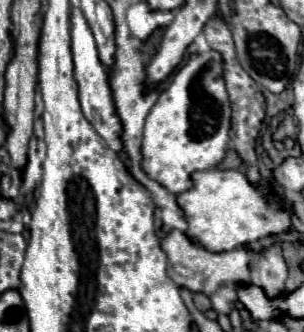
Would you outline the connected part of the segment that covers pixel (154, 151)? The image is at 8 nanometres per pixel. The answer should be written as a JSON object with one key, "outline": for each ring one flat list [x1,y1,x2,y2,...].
{"outline":[[205,51,205,53,193,53,189,55,189,61,177,69,167,89,159,93,157,103,147,115,145,131,143,131,143,169,145,173,159,181,167,191,179,195,193,187,191,175,195,171,203,169,215,169,227,155,229,145,229,129,231,129,231,101,225,89,223,79,223,57,217,51]]}

